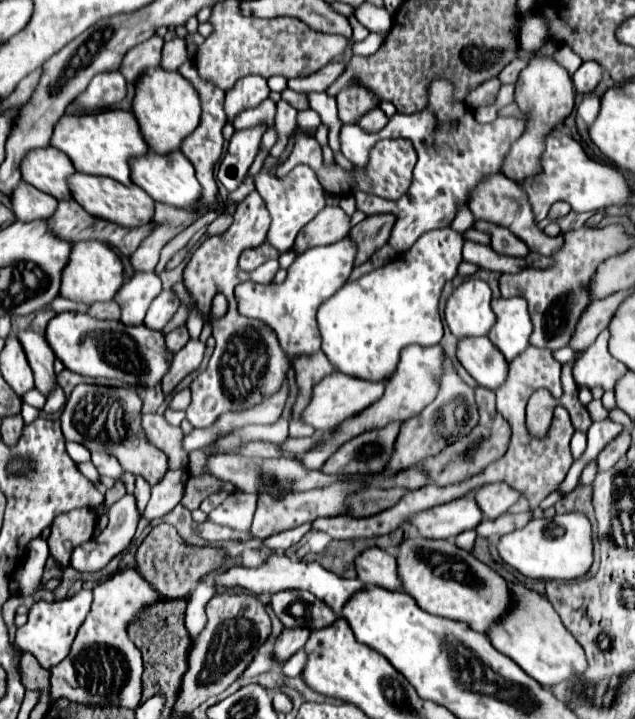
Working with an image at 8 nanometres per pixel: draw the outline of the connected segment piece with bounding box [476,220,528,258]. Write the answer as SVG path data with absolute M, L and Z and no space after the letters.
M482 220L476 222L476 230L486 230L486 232L490 232L490 236L492 236L490 246L492 246L498 254L516 256L516 258L526 258L526 254L528 254L526 244L524 244L520 238L516 238L510 230L500 228L500 226L494 226L494 224L488 224L488 222L482 222Z

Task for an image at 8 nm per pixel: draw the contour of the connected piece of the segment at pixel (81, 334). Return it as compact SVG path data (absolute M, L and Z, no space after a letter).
M62 312L62 314L54 316L46 328L46 340L48 340L50 348L54 350L56 358L62 360L62 364L70 372L90 376L90 378L96 378L96 376L98 378L116 378L116 380L122 380L124 384L144 386L144 388L152 388L162 382L162 378L166 376L166 370L172 364L172 356L174 356L166 348L164 332L160 332L160 330L146 328L146 324L126 326L116 320L96 320L96 318L92 318L88 314L80 314L80 312Z

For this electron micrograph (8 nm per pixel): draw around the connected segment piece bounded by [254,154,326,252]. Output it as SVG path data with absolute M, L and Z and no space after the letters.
M268 154L264 160L264 166L260 170L260 174L254 178L256 190L262 196L262 200L266 202L266 208L270 212L272 224L268 230L268 242L278 250L278 252L288 252L294 246L294 240L298 236L298 232L326 206L324 202L324 188L320 186L318 178L308 166L296 166L286 178L276 178L272 174L272 168L276 166L277 158Z

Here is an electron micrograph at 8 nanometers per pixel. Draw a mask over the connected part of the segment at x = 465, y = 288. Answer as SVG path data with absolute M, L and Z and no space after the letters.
M478 278L460 284L446 302L446 322L456 338L488 336L496 322L490 306L490 288Z

